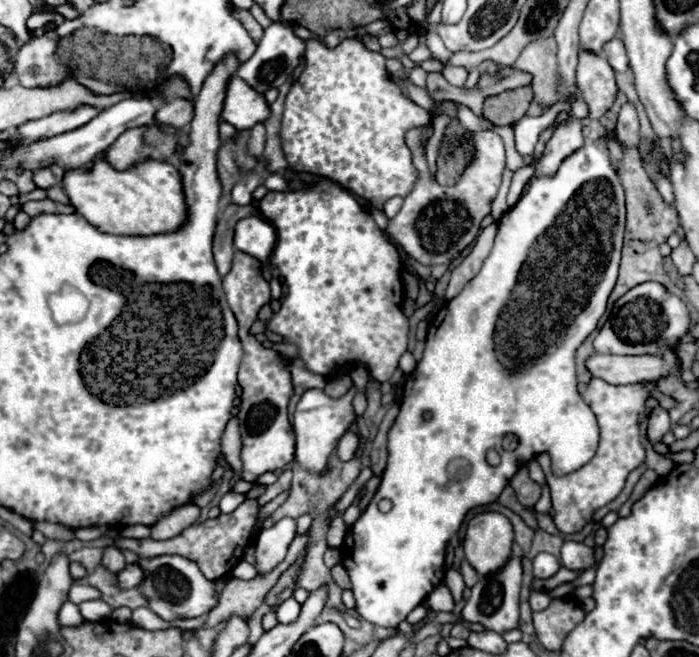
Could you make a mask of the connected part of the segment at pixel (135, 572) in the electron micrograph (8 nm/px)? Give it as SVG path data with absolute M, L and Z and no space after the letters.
M127 564L121 572L117 572L117 588L121 590L129 590L139 586L143 580L143 572L139 568L139 564Z

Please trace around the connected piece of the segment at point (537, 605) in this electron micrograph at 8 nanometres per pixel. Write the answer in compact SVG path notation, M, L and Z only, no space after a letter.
M532 588L528 602L533 611L541 611L550 604L551 597L546 592L537 592Z

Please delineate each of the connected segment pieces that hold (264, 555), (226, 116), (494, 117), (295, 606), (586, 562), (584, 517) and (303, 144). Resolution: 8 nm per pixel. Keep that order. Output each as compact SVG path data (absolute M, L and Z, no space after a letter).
M289 516L275 522L271 528L263 528L259 532L255 542L255 556L257 556L255 568L259 574L269 572L279 562L283 562L295 534L297 534L297 520Z
M231 76L227 82L221 120L229 122L237 130L249 130L257 122L263 122L267 116L269 106L265 98L249 88L239 76Z
M523 86L517 90L507 90L497 96L489 96L483 106L483 116L499 126L513 124L521 116L527 114L527 108L533 100L531 86Z
M291 596L291 598L287 598L287 600L277 608L277 620L279 620L281 624L295 622L297 616L299 616L299 610L301 610L301 604Z
M565 542L561 548L561 564L569 570L589 570L595 564L595 550L581 542Z
M591 380L587 390L583 392L583 400L589 404L593 414L597 416L601 428L601 442L597 454L583 468L567 474L555 476L549 468L549 456L539 454L537 462L541 464L553 500L553 520L559 532L573 534L581 530L593 516L593 512L619 496L625 486L625 480L631 470L643 464L645 448L641 444L641 420L645 418L645 402L651 396L647 382L631 384L631 386L611 386L603 380Z
M311 38L305 48L305 60L305 70L287 94L281 124L281 142L289 164L297 172L325 176L339 182L375 208L381 208L383 202L393 196L407 196L419 174L411 162L411 152L403 134L409 128L431 124L431 114L401 94L385 68L385 56L367 50L359 38L347 38L331 50Z

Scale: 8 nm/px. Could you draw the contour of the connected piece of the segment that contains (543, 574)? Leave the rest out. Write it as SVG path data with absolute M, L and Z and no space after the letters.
M547 552L537 554L537 558L533 560L533 576L535 578L551 578L557 574L559 568L561 566L559 566L557 558L553 554L547 554Z

